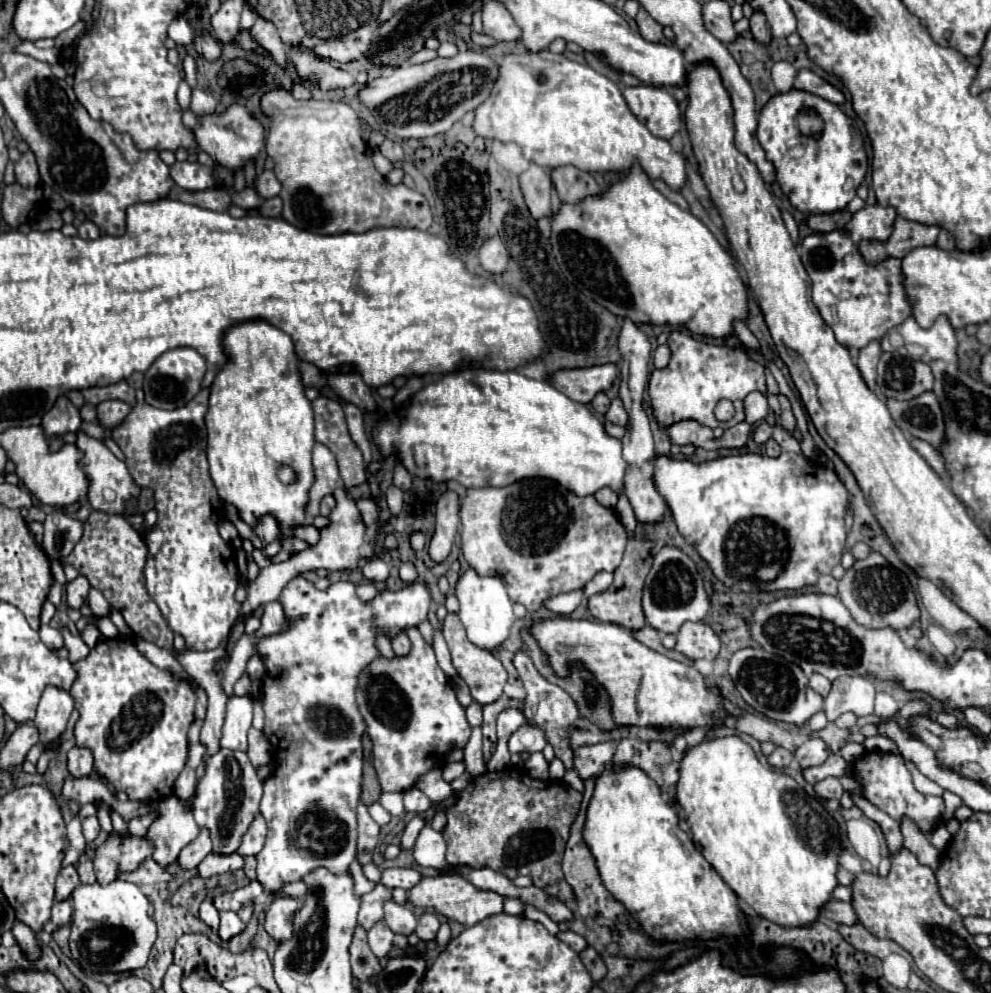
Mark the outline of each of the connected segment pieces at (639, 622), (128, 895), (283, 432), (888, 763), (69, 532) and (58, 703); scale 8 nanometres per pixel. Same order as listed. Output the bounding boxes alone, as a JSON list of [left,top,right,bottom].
[[589,539,653,629],[71,881,157,973],[205,321,315,529],[853,751,945,833],[43,509,83,559],[33,687,73,749]]

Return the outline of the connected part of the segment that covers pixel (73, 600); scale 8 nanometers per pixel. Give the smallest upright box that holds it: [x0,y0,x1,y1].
[65,575,89,609]

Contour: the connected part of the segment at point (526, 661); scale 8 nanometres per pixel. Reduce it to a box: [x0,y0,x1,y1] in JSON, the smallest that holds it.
[513,651,579,769]

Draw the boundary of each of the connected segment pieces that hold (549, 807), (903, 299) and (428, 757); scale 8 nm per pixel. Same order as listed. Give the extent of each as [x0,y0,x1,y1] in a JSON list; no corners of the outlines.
[[443,767,581,903],[799,205,913,349],[357,631,471,791]]

